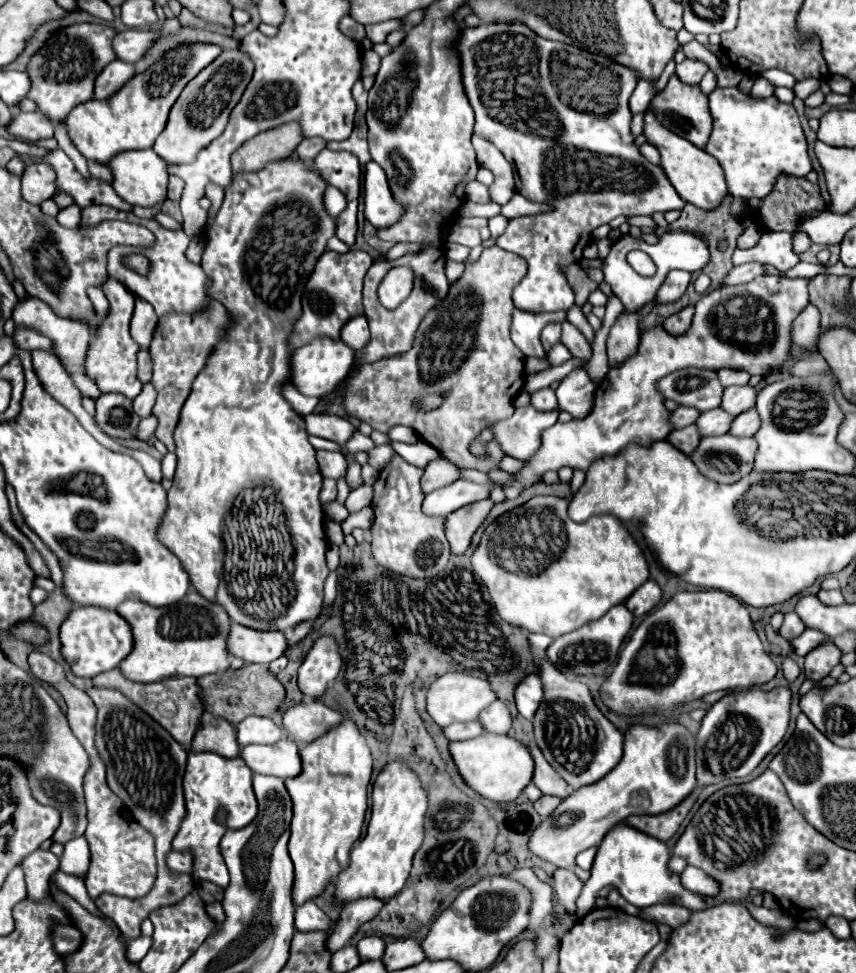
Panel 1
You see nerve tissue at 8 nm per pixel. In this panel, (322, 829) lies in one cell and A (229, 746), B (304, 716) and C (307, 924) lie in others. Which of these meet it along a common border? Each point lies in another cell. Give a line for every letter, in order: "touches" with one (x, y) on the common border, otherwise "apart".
A: apart
B: touches (326, 732)
C: touches (304, 902)

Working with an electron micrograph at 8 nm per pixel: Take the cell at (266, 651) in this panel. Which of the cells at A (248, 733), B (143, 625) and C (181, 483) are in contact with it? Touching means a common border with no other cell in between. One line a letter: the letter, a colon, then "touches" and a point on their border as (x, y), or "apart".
A: apart
B: touches (226, 641)
C: touches (256, 628)

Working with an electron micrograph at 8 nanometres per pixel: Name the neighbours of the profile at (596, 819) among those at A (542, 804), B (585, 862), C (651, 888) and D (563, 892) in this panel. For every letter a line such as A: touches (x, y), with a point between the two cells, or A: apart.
A: touches (554, 810)
B: touches (580, 852)
C: touches (611, 829)
D: touches (565, 868)

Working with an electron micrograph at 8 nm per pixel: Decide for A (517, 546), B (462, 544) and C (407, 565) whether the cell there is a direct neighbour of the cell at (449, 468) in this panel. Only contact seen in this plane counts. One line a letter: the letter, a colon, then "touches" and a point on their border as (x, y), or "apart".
A: apart
B: apart
C: touches (420, 482)

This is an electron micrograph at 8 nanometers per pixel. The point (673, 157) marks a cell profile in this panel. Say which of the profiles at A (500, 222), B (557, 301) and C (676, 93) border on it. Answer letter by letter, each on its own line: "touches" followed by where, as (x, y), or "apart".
A: apart
B: touches (672, 184)
C: touches (671, 131)

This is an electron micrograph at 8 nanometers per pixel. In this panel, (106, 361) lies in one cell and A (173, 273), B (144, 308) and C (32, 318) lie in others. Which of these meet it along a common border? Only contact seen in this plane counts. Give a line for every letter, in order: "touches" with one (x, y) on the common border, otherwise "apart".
A: touches (123, 284)
B: touches (130, 324)
C: touches (83, 367)

